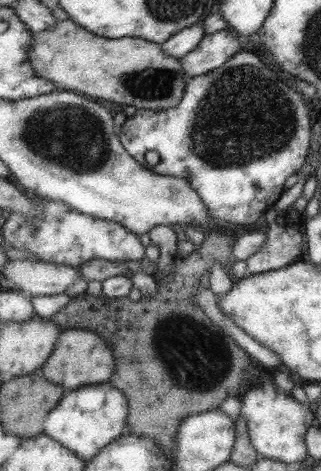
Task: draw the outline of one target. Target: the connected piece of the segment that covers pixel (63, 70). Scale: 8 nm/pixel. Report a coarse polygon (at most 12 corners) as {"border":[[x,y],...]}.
{"border":[[72,19],[30,38],[32,70],[136,108],[178,106],[180,59]]}

